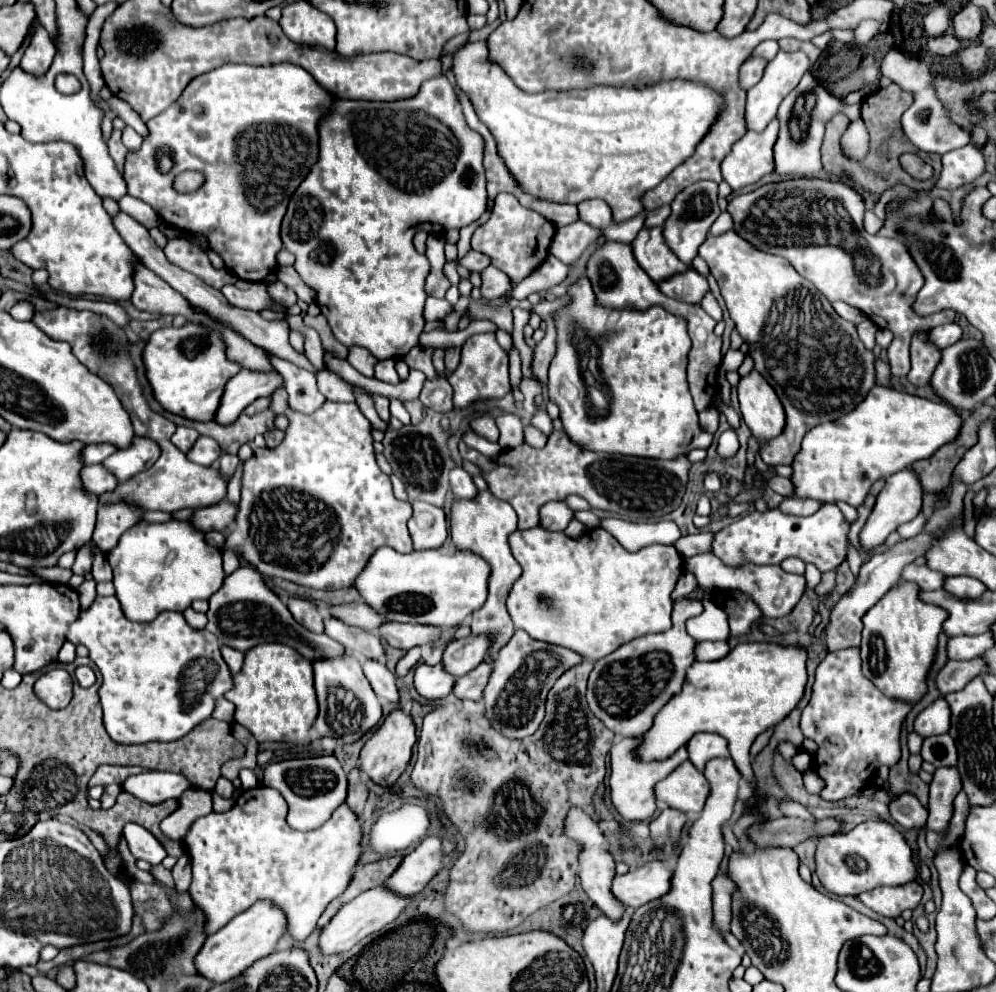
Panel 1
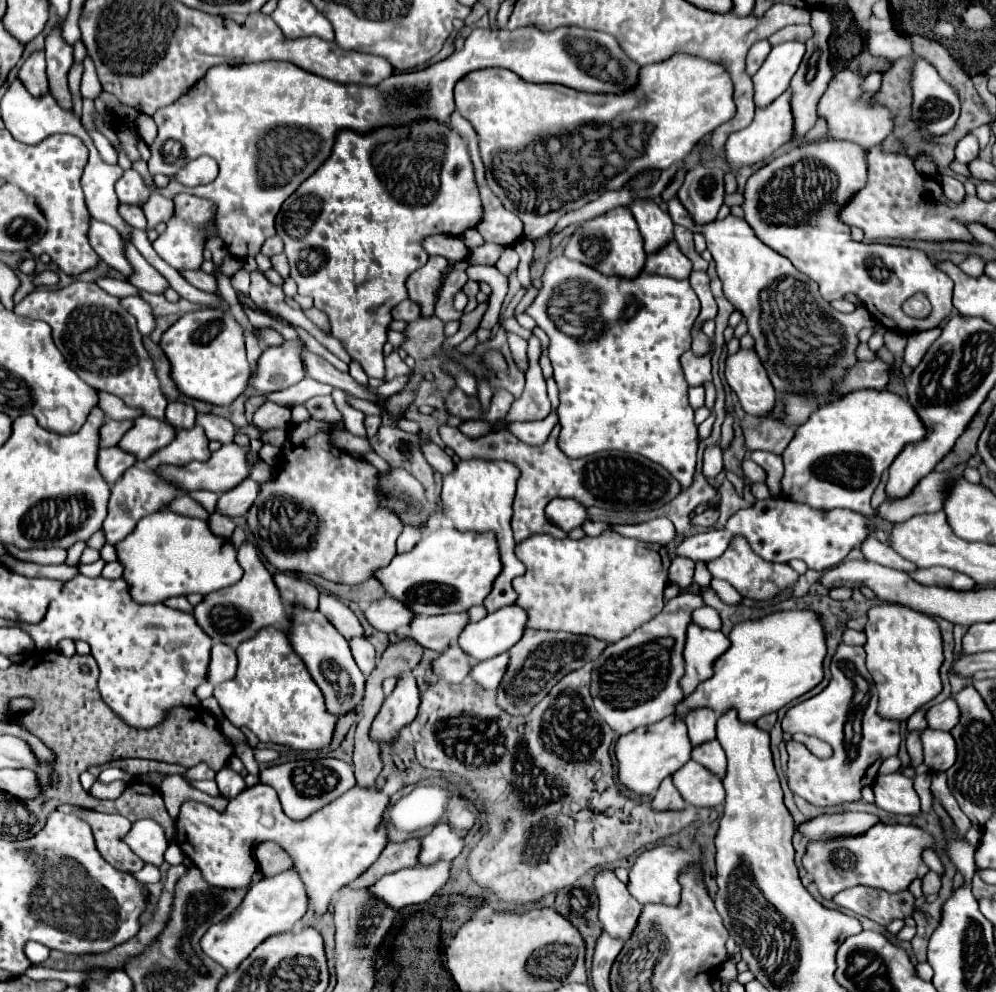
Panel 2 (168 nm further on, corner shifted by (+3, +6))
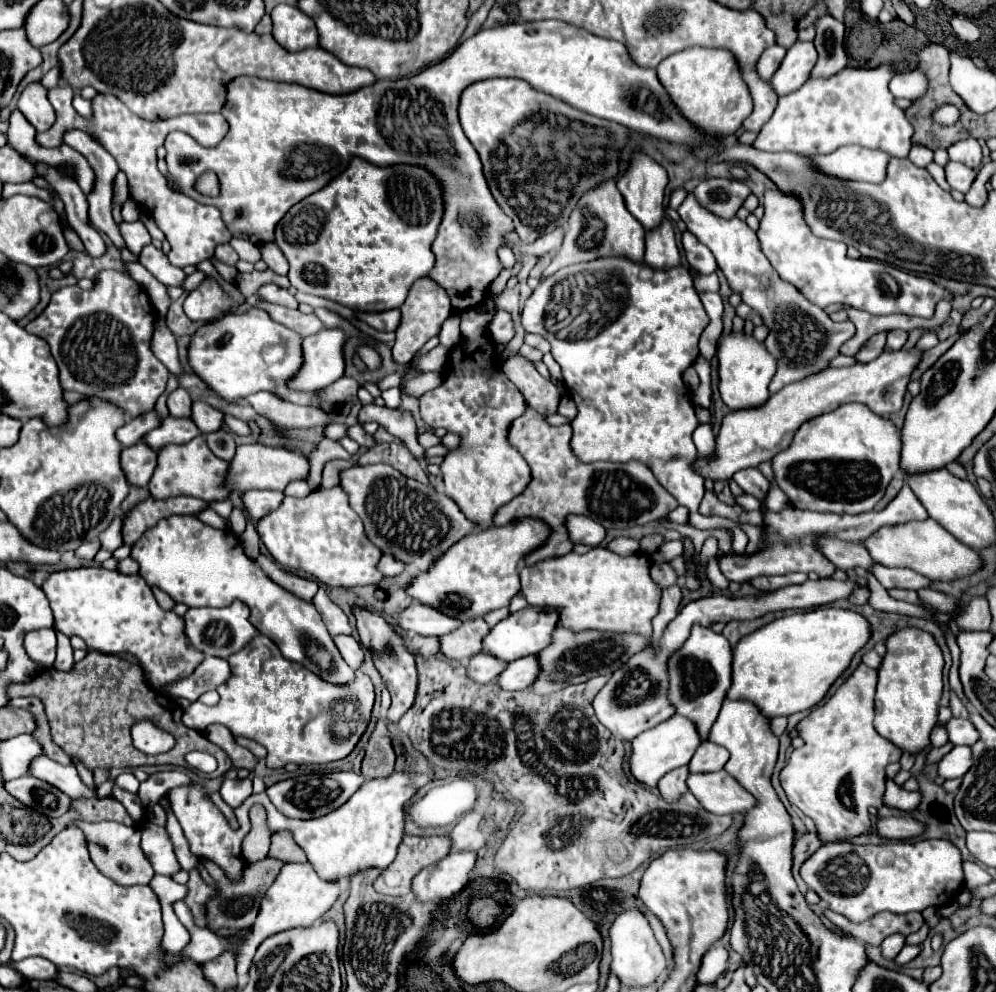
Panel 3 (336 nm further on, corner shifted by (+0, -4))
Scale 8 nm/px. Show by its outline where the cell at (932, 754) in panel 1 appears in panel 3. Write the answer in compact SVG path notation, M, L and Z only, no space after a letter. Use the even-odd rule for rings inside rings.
M953 747L941 761L939 761L939 777L955 779L963 777L973 765L973 755L969 747Z

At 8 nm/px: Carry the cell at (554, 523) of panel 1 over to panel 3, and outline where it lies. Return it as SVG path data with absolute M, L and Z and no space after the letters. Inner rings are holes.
M569 515L567 529L573 543L583 543L589 547L599 547L607 533L601 523L595 523L593 519L587 519L583 515Z

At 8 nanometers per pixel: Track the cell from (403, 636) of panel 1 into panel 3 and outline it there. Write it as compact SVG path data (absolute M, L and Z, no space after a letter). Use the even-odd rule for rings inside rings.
M483 617L471 619L459 629L441 637L441 653L447 659L467 661L471 659L471 655L477 655L483 651L483 637L487 635L487 631L491 631L491 627L485 623Z

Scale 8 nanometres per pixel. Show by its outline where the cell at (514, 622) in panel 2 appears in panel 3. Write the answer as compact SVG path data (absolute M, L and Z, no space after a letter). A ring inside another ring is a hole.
M529 605L523 611L511 613L507 619L497 623L491 629L491 633L483 639L483 649L507 663L515 661L519 657L537 655L537 651L543 651L543 647L547 647L547 643L551 643L551 635L557 629L557 623L559 623L559 611Z

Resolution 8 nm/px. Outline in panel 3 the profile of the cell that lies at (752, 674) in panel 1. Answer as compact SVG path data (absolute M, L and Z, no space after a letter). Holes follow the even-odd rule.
M821 607L775 619L733 649L733 683L727 697L753 701L767 717L807 711L825 697L869 637L869 621L853 609Z

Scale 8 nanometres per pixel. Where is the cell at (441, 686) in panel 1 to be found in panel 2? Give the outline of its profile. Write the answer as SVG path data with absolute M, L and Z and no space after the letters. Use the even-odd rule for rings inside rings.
M452 643L446 651L442 651L436 659L432 659L432 673L446 679L448 683L462 683L470 673L472 661L468 655Z

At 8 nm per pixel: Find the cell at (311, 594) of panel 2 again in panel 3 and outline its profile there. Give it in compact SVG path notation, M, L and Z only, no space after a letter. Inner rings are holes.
M259 555L257 563L259 563L259 567L261 567L275 583L279 583L281 587L285 587L287 591L295 593L297 597L301 597L301 599L305 599L305 601L311 601L313 595L315 595L317 589L319 589L319 585L317 585L315 581L303 579L303 577L297 577L297 575L293 575L293 573L283 571L283 569L281 569L271 557L267 557L267 555Z

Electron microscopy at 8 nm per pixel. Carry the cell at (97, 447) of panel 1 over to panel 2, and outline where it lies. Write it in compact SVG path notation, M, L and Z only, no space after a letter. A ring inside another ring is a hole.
M114 419L104 421L104 425L100 427L100 447L118 445L118 441L122 439L122 435L130 427L132 427L132 421L114 421Z

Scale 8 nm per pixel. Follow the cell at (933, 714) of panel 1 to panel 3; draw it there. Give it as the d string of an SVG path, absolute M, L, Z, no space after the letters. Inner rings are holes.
M949 719L947 723L947 731L949 731L949 741L955 745L973 745L979 741L979 733L975 731L975 725L969 719Z

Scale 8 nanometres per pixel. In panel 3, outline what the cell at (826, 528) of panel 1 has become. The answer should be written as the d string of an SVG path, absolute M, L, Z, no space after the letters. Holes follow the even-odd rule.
M903 485L899 495L883 511L867 511L863 515L835 515L829 511L817 513L817 511L801 511L795 507L787 507L779 513L769 511L765 515L765 535L769 541L767 547L755 555L747 555L747 553L725 555L719 561L719 565L729 581L749 581L759 575L785 575L785 573L793 573L793 571L803 571L803 573L815 571L815 573L819 573L819 577L831 577L835 567L831 563L827 563L827 559L813 545L815 535L823 533L823 535L851 541L851 543L861 543L879 527L907 523L909 519L923 521L923 519L927 519L927 511L907 485Z

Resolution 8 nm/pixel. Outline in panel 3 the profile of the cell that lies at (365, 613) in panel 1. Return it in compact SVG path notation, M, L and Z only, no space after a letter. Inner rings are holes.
M413 603L399 615L399 625L411 635L447 635L455 631L455 627L461 625L459 619L451 619L449 615L443 615L441 611L435 611L433 607L427 607L423 603Z

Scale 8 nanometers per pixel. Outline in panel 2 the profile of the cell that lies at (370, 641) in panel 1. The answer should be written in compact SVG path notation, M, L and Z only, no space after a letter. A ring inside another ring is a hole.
M320 595L320 613L350 641L352 637L364 637L364 627L360 625L358 617L334 595Z

